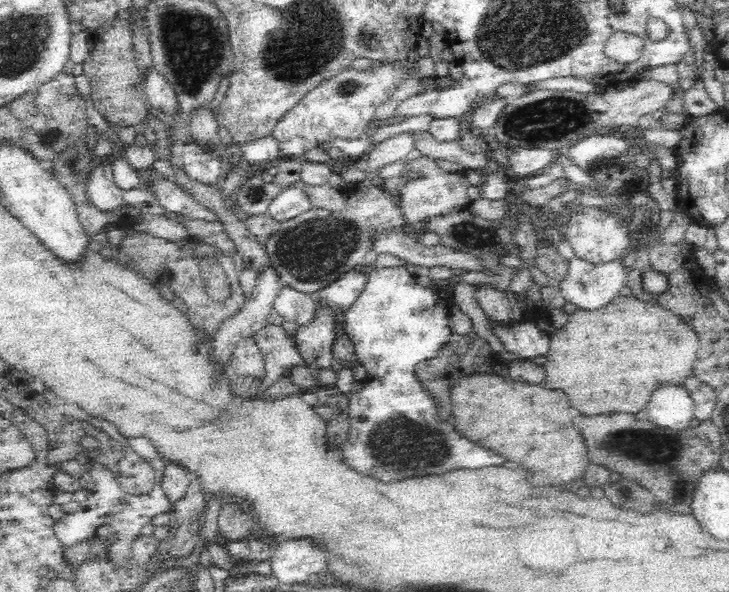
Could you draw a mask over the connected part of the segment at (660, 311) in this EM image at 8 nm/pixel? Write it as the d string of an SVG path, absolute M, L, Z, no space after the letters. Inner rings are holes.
M616 296L606 306L598 310L578 309L561 328L551 332L549 349L545 354L544 384L552 390L564 390L572 406L586 414L624 413L635 415L644 408L652 388L666 384L666 380L638 380L638 378L668 378L668 382L684 384L684 380L693 374L696 349L699 347L699 336L696 331L677 314L657 304L638 300L636 297Z

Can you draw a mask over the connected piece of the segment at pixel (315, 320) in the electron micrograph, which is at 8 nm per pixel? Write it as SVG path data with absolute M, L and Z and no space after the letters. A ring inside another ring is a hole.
M330 301L316 303L314 316L298 327L294 338L302 360L314 371L325 368L332 362L332 348L345 312L334 307Z

